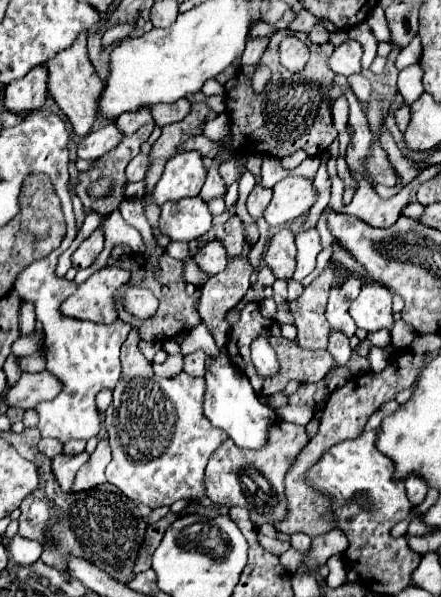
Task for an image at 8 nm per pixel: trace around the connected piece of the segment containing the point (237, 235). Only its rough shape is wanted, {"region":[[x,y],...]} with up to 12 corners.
{"region":[[231,216],[199,240],[189,242],[189,256],[219,240],[229,258],[243,250],[243,222]]}

